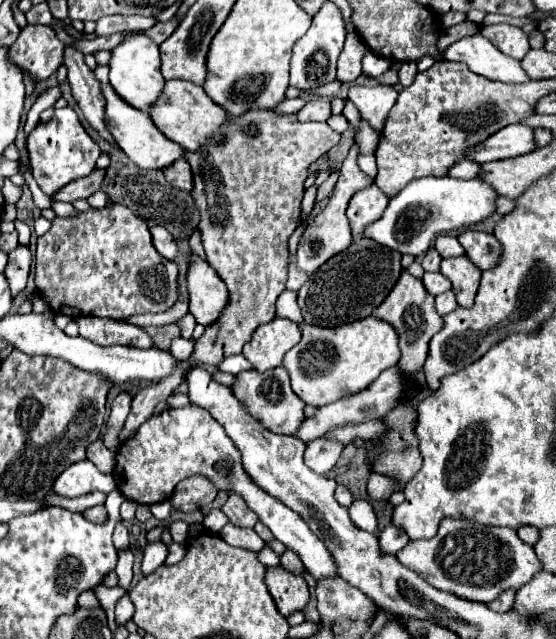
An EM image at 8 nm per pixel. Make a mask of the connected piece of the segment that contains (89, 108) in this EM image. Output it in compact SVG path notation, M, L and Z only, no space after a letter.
M72 44L64 46L64 66L68 70L68 84L72 88L72 96L76 98L84 118L100 134L100 138L104 138L106 142L110 142L112 146L118 148L116 140L112 138L112 134L108 132L106 122L104 122L106 98L102 94L100 82L96 80L94 72L86 66L84 54L80 50L76 50Z

